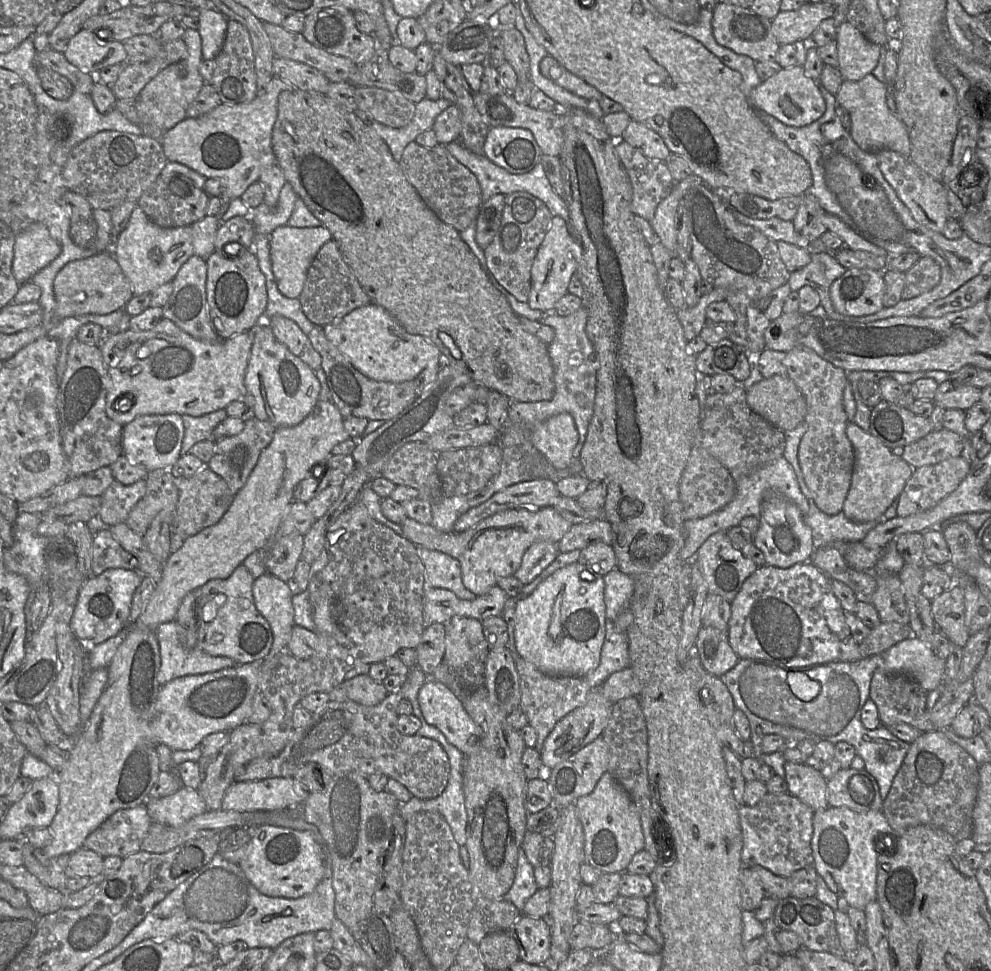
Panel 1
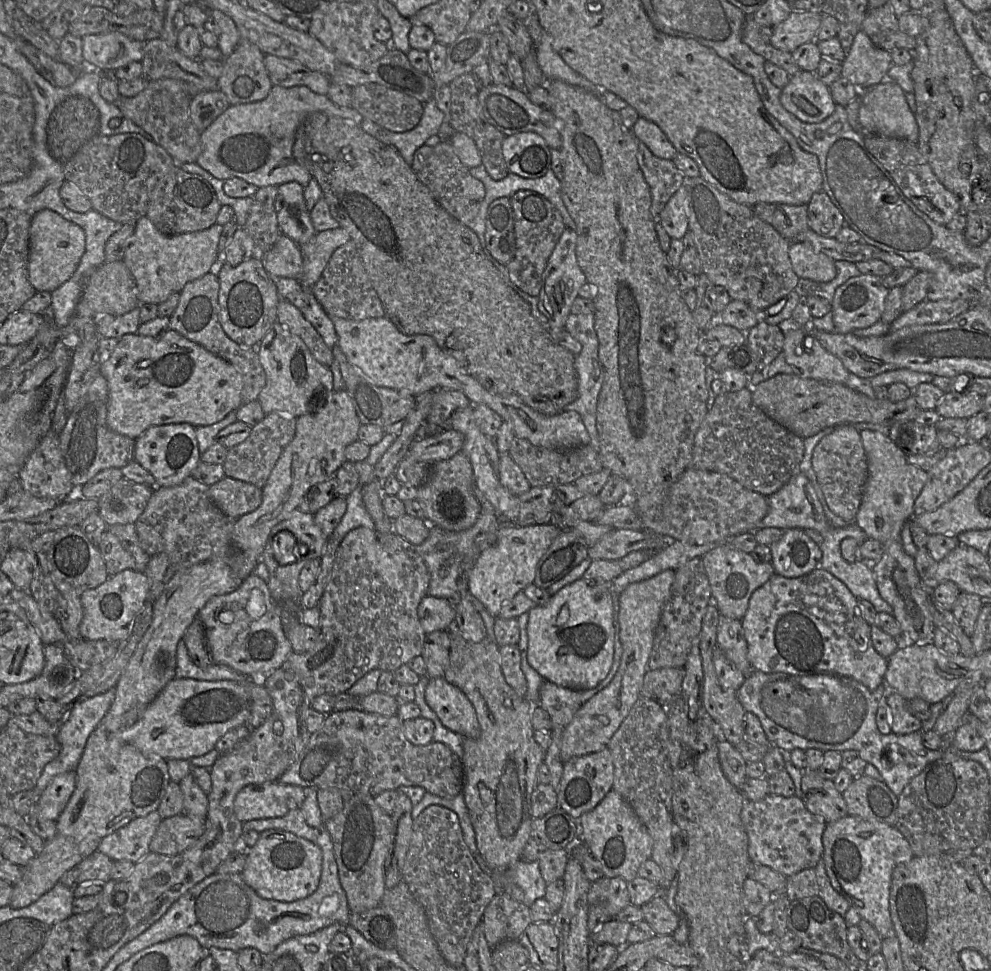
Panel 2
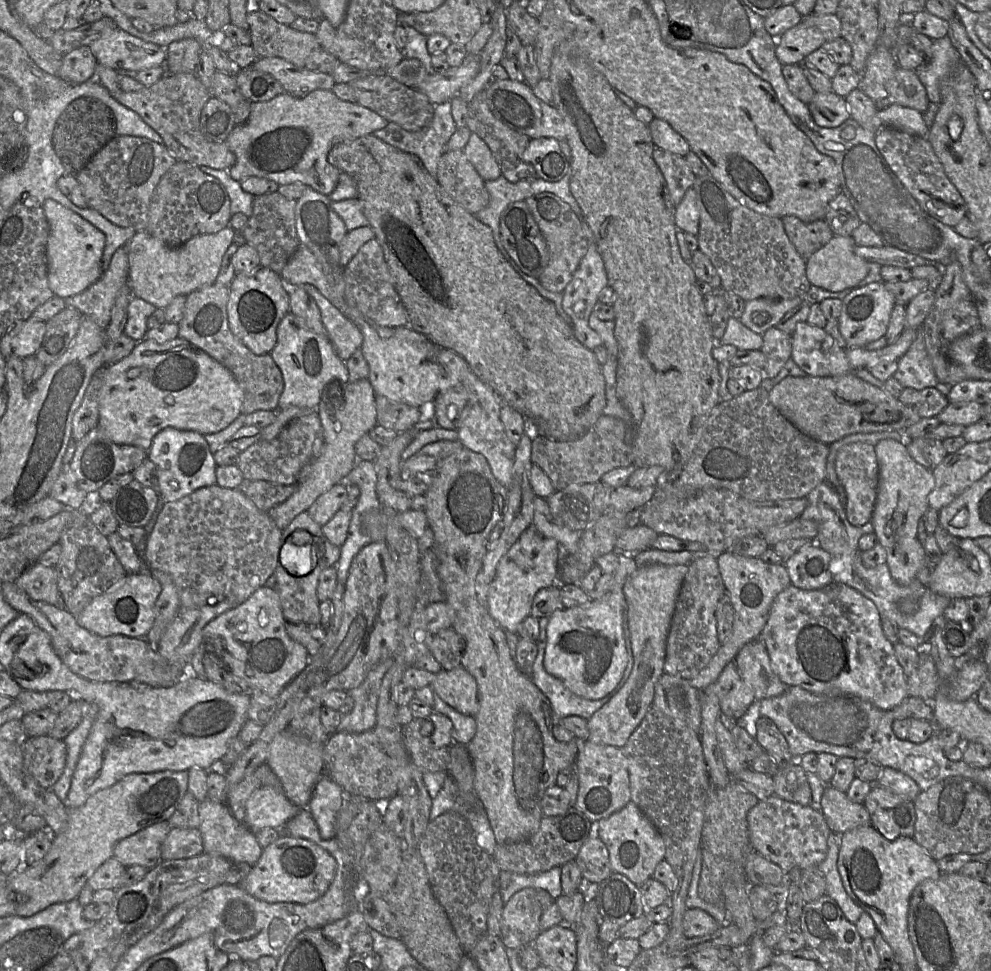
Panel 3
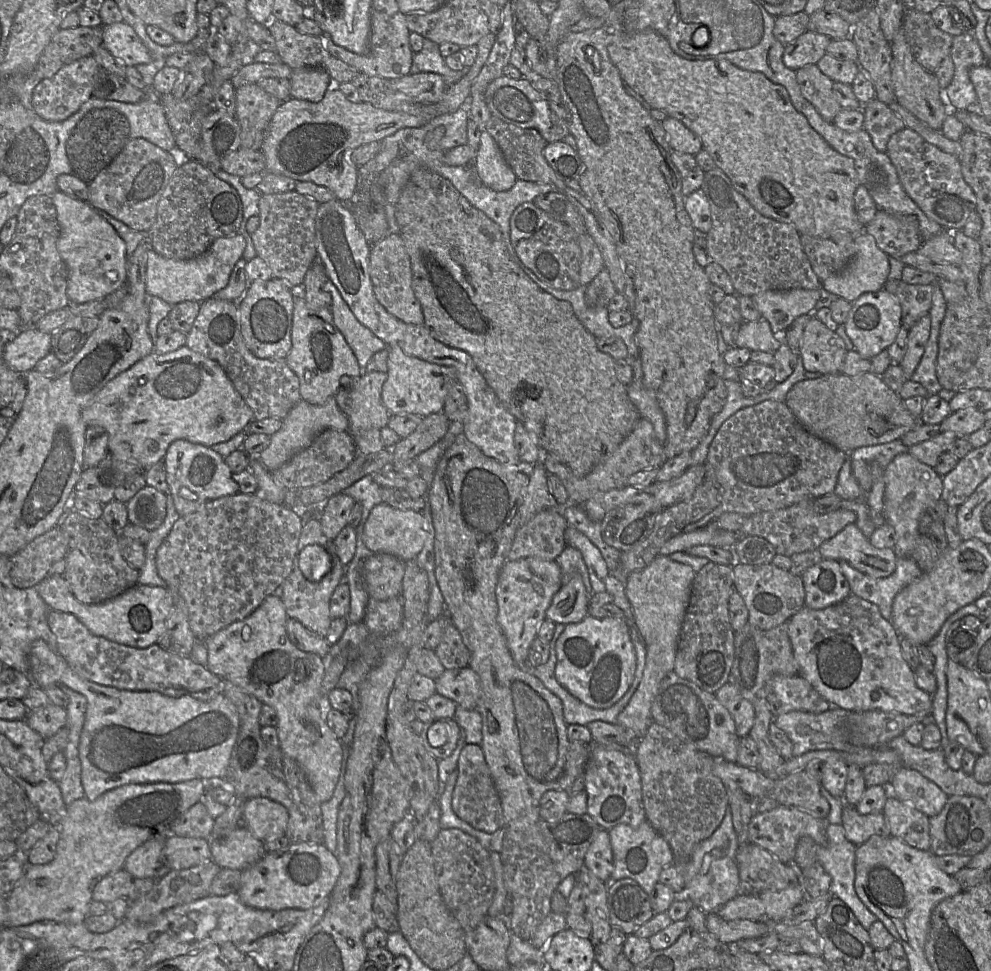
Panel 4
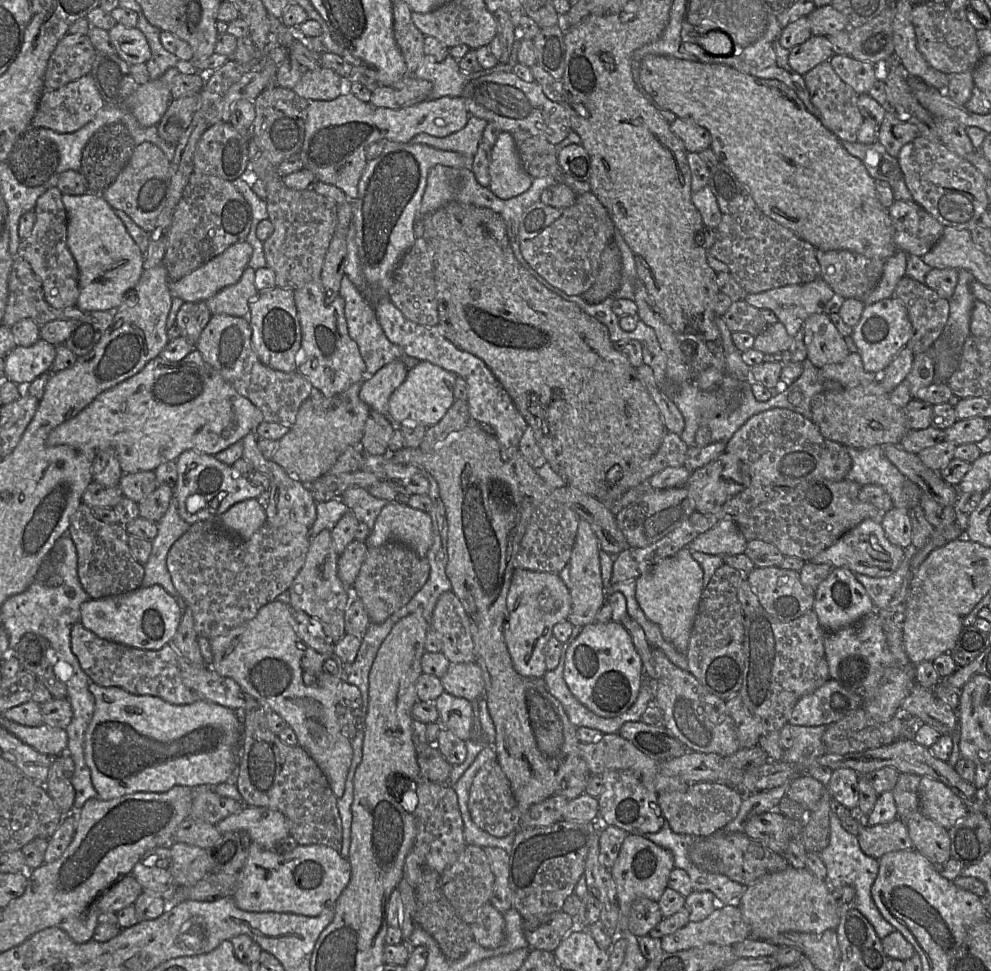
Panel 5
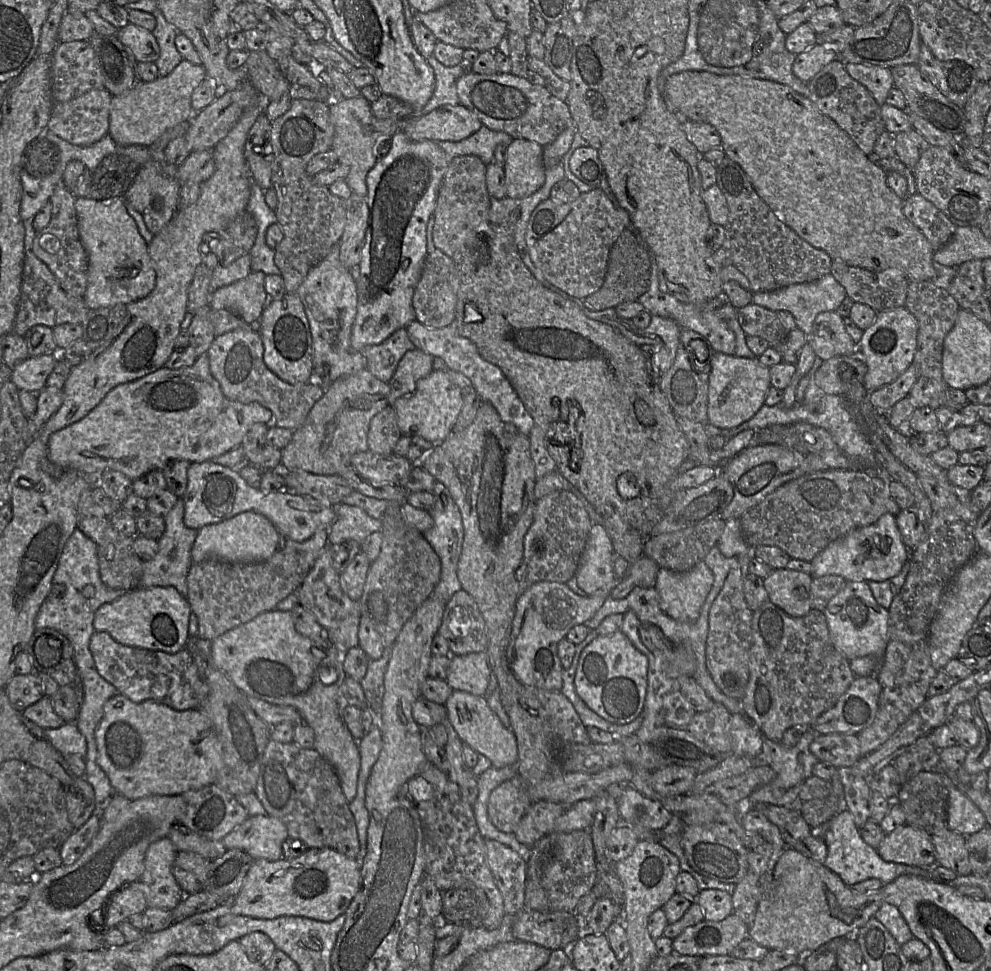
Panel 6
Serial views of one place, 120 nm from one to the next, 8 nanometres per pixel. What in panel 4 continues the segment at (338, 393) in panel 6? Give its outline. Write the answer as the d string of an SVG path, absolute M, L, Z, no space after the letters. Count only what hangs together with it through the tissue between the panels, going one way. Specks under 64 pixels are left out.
M334 396L328 399L323 405L314 405L301 400L282 420L281 428L270 436L269 446L258 456L250 458L259 459L269 471L274 471L288 462L295 454L309 447L316 436L322 431L335 429L347 432L348 428L349 420L338 406Z

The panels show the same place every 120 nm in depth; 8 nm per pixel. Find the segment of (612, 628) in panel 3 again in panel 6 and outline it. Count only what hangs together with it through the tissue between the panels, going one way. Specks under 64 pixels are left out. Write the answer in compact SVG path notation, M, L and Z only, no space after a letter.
M620 630L611 635L597 636L581 652L574 677L578 696L599 716L615 724L627 724L643 711L647 694L648 658Z

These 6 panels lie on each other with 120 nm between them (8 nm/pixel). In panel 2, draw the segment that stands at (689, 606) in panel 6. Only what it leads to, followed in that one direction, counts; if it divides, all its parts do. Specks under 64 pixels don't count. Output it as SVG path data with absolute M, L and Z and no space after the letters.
M667 569L651 578L629 584L620 594L618 622L623 654L611 682L582 704L573 720L560 735L560 757L563 762L572 757L593 753L608 747L629 711L641 697L640 692L652 652L655 632L669 598L675 571Z

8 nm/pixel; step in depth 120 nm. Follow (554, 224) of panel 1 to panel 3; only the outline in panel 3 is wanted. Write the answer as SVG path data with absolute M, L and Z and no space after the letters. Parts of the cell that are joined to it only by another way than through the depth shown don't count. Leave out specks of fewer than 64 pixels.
M593 243L574 272L571 281L563 291L561 303L564 313L571 319L576 339L584 347L588 347L592 351L596 347L603 346L603 342L598 333L589 327L589 318L594 306L598 302L600 292L606 287L608 287L608 278L604 262L596 249L595 243Z

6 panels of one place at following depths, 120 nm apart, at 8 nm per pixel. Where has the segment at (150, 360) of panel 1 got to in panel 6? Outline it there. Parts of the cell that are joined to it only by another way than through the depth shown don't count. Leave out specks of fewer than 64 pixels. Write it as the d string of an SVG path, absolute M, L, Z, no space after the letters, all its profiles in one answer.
M205 353L191 366L178 369L163 366L144 377L117 385L84 418L48 436L47 457L61 468L75 469L84 475L114 470L135 480L151 470L161 470L171 460L211 461L242 446L245 435L255 423L265 423L269 428L274 426L272 412L257 402L244 404L227 399L210 371Z

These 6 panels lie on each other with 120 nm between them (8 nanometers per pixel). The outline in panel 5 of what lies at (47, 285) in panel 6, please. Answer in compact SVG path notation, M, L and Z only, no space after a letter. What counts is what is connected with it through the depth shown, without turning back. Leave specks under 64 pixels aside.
M15 256L8 279L8 300L2 324L11 328L22 319L31 319L39 326L59 319L78 320L84 311L76 305L64 309L50 306L44 297L41 280L30 264Z

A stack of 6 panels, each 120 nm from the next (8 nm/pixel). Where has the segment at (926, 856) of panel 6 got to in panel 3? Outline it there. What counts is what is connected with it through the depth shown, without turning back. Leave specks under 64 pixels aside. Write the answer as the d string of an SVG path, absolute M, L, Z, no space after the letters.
M826 785L822 795L821 812L830 829L839 835L871 825L871 817L865 806L851 801L846 793L831 785Z

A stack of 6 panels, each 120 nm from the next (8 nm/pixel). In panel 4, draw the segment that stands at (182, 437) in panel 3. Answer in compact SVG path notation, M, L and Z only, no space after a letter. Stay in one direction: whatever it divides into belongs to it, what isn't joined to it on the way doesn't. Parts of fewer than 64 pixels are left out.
M175 440L162 462L175 509L180 516L195 512L207 501L239 493L239 485L233 480L233 473L224 458L210 447L187 440Z

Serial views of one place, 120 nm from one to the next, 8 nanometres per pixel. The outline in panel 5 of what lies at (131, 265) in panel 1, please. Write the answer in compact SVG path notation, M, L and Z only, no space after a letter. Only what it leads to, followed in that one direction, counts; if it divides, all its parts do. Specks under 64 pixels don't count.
M246 241L237 242L183 278L170 282L173 297L184 302L206 301L221 289L235 284L252 255Z

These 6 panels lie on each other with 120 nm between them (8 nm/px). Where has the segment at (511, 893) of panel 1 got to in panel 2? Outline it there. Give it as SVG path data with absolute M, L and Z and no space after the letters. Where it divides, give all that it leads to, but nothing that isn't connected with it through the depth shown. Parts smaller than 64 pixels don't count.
M519 860L514 865L492 874L497 894L503 894L504 885L517 885L524 893L522 903L531 906L537 899L545 898L547 882L544 880L538 861Z

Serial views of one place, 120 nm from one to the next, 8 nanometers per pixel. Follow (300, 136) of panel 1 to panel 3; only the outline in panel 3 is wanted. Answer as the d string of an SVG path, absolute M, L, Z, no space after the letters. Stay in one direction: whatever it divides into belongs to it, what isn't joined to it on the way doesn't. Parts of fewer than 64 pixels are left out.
M365 135L354 140L335 143L328 152L327 160L341 173L346 173L352 177L356 183L357 198L360 199L363 205L363 212L368 220L368 225L374 233L374 239L383 251L384 259L393 279L393 285L407 311L408 326L425 335L435 345L452 350L460 355L472 372L500 396L503 405L510 406L532 424L532 427L537 431L535 435L542 435L561 442L576 440L584 436L603 415L606 406L606 383L602 365L597 360L594 352L584 347L576 339L572 325L558 314L555 305L541 296L504 259L495 244L491 229L449 196L439 185L436 178L427 171L418 156L404 152L374 135Z

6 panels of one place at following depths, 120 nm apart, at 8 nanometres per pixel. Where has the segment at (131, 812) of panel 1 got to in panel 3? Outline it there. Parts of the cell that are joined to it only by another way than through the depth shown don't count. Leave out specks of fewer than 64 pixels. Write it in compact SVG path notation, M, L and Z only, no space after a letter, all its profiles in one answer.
M163 821L118 841L114 846L113 857L125 867L142 866L151 869L163 859L161 845L170 831L168 822Z

